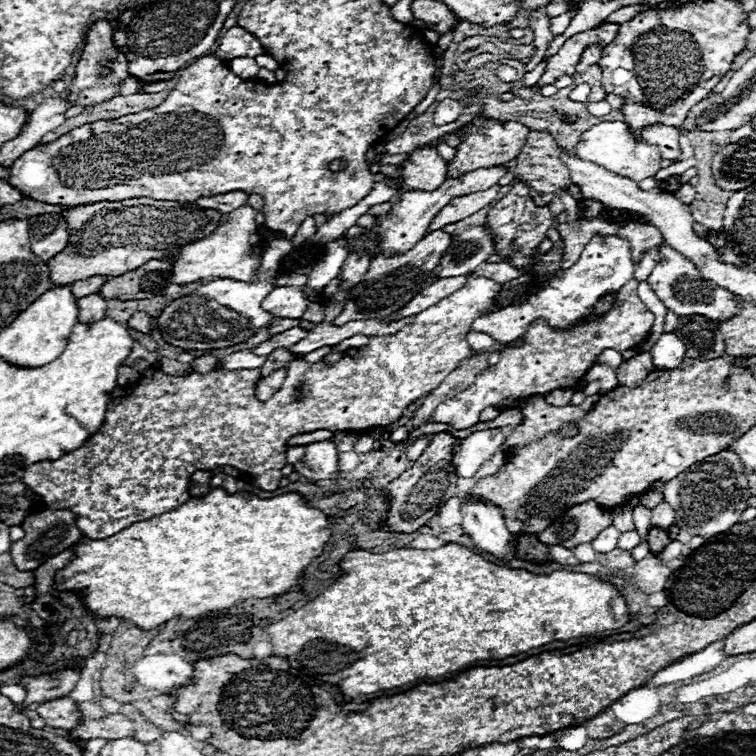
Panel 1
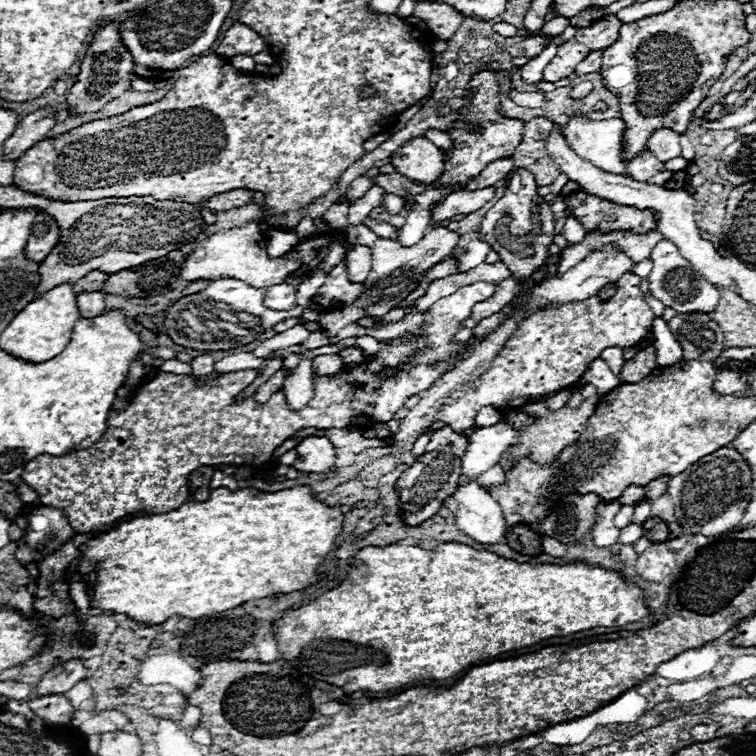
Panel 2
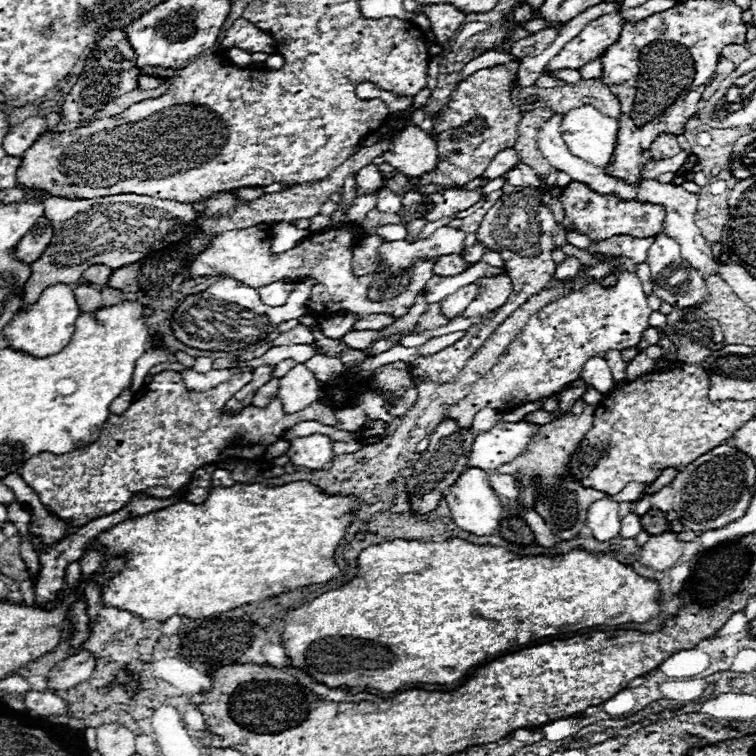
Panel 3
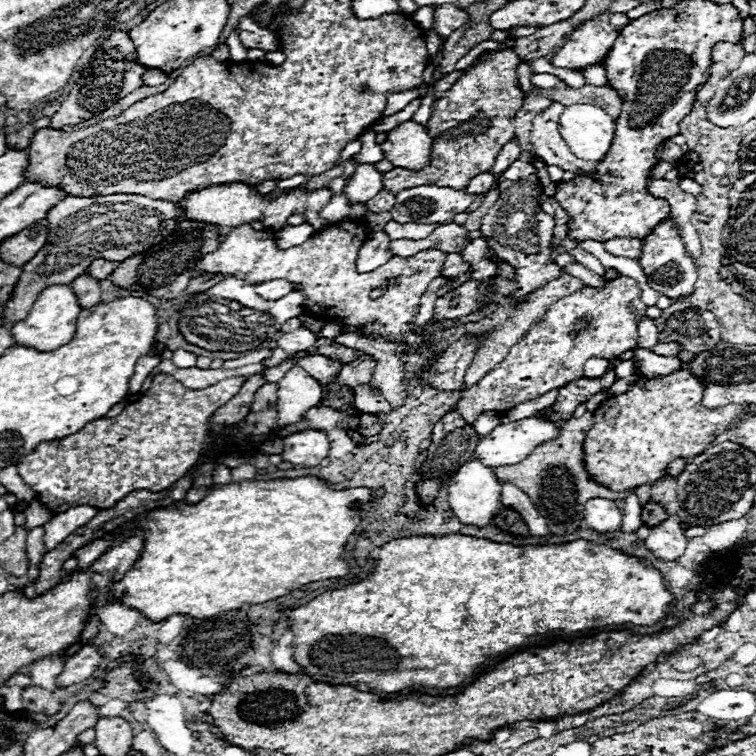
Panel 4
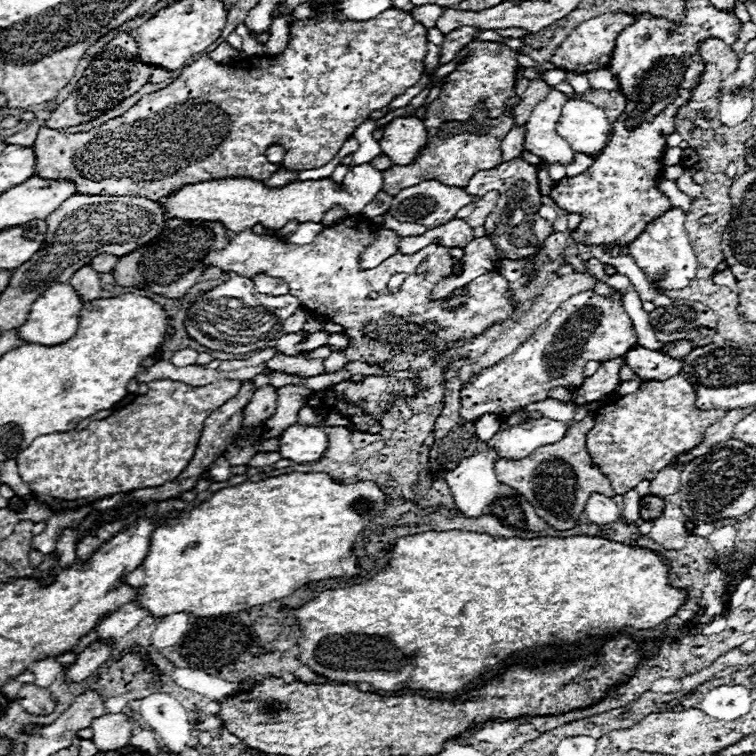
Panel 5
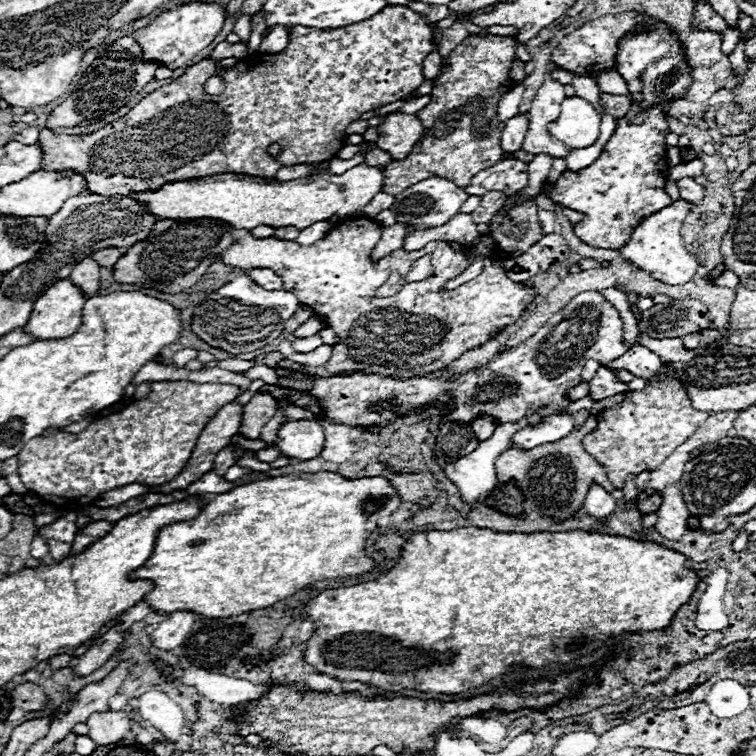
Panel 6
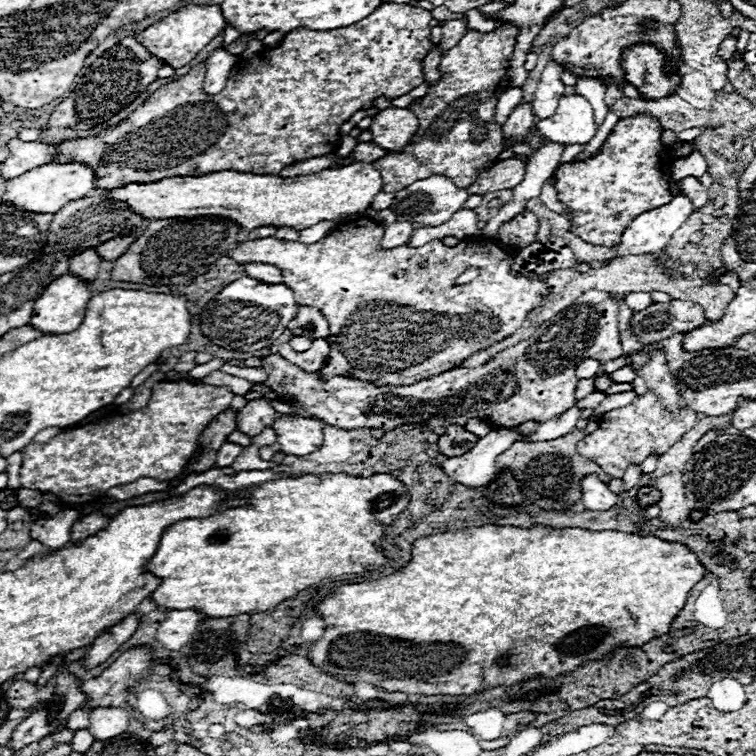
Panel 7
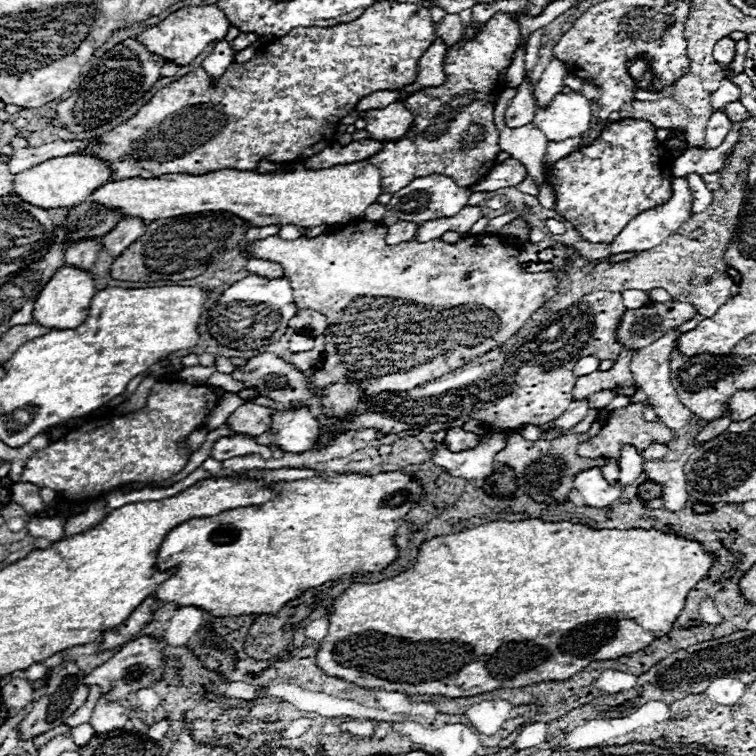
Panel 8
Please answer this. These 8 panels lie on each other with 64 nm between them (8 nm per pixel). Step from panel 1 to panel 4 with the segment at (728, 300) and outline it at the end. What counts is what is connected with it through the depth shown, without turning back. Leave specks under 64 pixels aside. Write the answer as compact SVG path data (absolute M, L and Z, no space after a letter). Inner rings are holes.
M662 220L650 236L644 238L644 248L640 256L640 266L644 268L644 274L648 276L650 286L660 292L662 296L668 296L672 300L684 300L684 296L694 292L694 284L698 280L698 268L696 264L686 256L686 248L680 240L680 234L672 228L668 220Z

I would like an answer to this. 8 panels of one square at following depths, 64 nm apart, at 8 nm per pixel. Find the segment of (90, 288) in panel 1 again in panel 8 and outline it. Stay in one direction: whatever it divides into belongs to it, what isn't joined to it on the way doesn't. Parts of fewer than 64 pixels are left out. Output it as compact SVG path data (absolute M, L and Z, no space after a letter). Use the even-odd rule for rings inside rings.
M126 218L126 220L120 220L118 226L108 236L104 236L100 242L110 256L120 256L144 232L146 232L146 226L140 218Z

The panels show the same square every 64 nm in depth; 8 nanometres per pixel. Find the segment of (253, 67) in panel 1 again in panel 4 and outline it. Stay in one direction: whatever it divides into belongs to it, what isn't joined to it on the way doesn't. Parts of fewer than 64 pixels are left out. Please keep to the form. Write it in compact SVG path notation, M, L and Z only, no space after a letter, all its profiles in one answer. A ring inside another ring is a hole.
M230 34L228 40L226 40L226 44L228 44L228 50L230 50L230 60L232 60L234 64L238 64L238 62L246 62L246 60L248 60L246 48L240 44L240 40L238 40L236 34Z

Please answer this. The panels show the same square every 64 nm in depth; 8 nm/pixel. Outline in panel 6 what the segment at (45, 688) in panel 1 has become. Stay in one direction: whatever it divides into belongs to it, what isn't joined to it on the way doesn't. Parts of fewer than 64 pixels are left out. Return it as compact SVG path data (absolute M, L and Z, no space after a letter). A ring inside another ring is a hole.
M110 630L108 634L100 636L100 638L94 638L94 642L90 644L88 652L84 652L80 658L76 658L74 662L74 672L78 676L88 676L92 674L94 670L98 670L104 662L110 660L110 656L118 650L118 644L122 642L122 638L126 636L128 632L116 632L116 630Z

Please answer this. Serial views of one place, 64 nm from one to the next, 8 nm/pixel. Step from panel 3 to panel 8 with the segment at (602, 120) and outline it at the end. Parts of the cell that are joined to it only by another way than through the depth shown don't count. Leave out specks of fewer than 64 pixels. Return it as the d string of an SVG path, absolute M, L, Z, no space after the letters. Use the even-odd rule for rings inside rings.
M572 92L572 94L556 94L556 98L546 110L536 108L532 124L540 132L544 132L548 140L562 142L588 132L590 120L592 120L590 102L582 94Z

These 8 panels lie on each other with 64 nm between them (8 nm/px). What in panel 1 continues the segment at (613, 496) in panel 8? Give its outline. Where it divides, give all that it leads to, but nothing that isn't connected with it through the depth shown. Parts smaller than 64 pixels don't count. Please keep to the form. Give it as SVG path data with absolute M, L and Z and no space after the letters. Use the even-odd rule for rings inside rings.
M614 526L604 528L604 530L592 540L592 548L594 548L596 552L610 552L610 550L616 548L616 542L618 542L620 536L622 536L622 532L616 530Z

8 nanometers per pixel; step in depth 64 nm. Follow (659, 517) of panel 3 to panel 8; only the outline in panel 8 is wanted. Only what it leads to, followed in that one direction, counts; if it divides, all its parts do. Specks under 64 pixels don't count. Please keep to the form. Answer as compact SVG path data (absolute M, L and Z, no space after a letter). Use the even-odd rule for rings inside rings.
M644 482L644 484L640 484L638 486L638 498L642 500L642 502L646 502L646 500L654 500L654 498L660 498L660 492L662 490L662 486L660 484L656 484L656 482Z

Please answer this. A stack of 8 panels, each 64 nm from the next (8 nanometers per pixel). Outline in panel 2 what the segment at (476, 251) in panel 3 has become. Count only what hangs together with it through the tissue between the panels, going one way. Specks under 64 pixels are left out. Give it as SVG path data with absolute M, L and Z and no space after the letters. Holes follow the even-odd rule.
M468 232L468 234L460 236L458 248L454 248L454 252L450 256L458 260L458 272L468 272L468 270L476 268L478 264L482 264L484 258L488 256L488 252L492 252L490 244L480 240L478 232Z

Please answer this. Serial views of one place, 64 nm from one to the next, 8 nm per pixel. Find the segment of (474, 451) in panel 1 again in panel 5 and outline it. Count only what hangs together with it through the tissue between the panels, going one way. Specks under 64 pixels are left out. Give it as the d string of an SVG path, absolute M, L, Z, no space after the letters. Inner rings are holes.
M550 418L538 420L524 420L522 424L508 426L506 430L498 430L490 440L482 442L484 448L494 448L496 458L510 458L520 460L532 454L538 446L554 444L564 438L568 424L556 422Z

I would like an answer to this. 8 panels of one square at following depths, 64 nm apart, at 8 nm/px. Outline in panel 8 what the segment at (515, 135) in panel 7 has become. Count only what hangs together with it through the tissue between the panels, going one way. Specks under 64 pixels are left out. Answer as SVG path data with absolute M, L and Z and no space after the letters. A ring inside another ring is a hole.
M528 76L516 90L518 90L518 94L510 102L510 106L506 108L506 114L504 114L508 128L520 128L520 126L530 124L534 120L534 112L536 112L536 100L534 100L534 92L528 84Z

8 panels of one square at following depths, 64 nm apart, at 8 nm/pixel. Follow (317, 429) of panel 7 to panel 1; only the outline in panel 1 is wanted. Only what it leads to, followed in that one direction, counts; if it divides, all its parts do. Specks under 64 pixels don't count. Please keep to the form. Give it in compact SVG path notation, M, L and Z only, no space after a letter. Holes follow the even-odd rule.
M330 440L306 444L306 456L294 464L296 472L310 482L318 480L332 480L336 478L338 470L338 450L336 444Z

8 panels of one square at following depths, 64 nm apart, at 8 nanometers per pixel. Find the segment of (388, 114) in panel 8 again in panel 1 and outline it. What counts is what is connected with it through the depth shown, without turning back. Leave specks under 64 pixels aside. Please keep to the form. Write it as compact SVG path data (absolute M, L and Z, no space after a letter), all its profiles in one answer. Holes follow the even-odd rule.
M420 146L408 154L402 176L408 188L432 192L446 182L446 172L446 162L438 156L438 152L434 148Z

